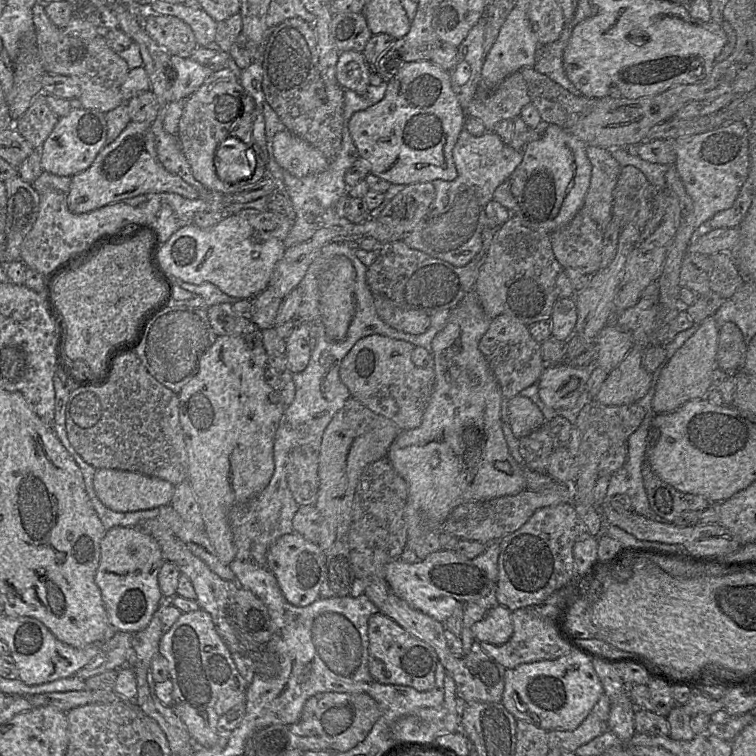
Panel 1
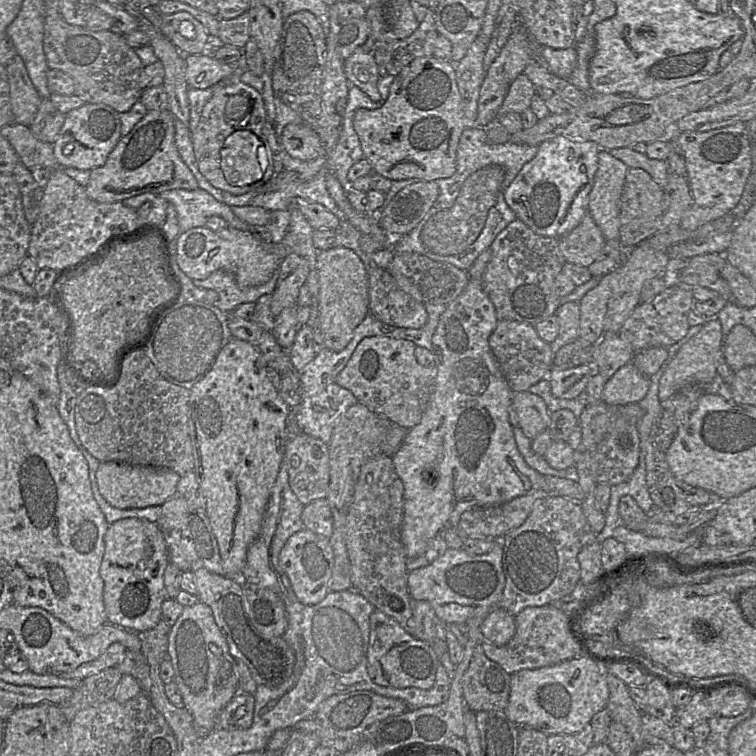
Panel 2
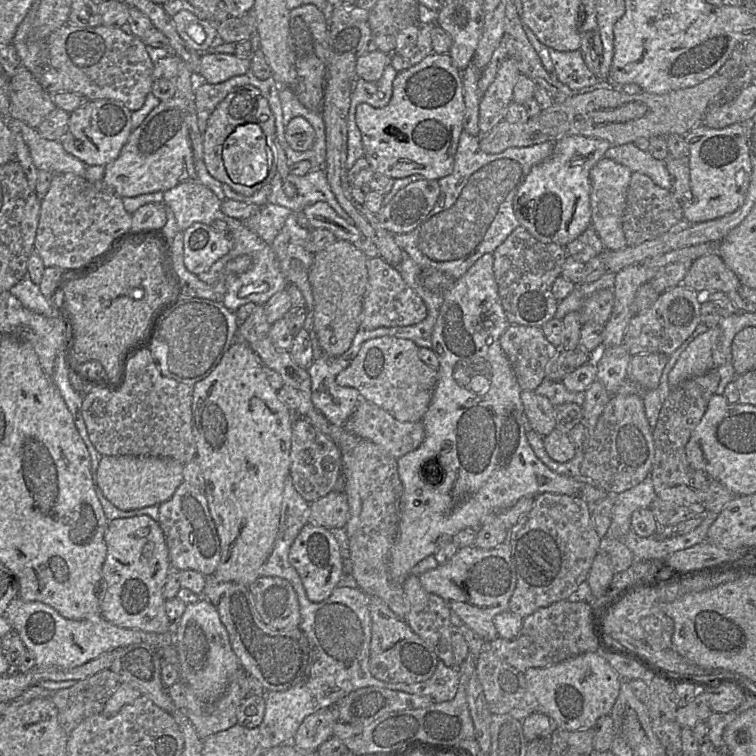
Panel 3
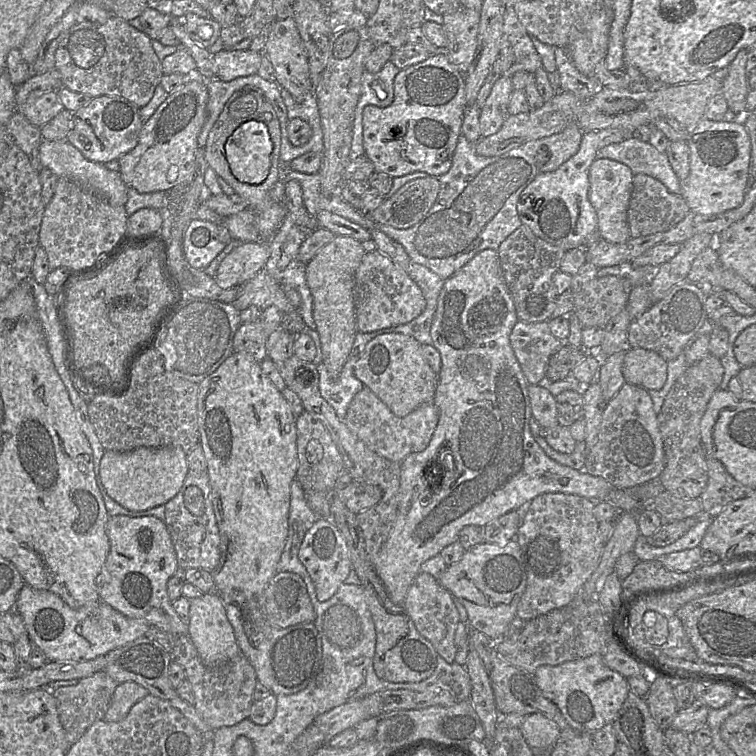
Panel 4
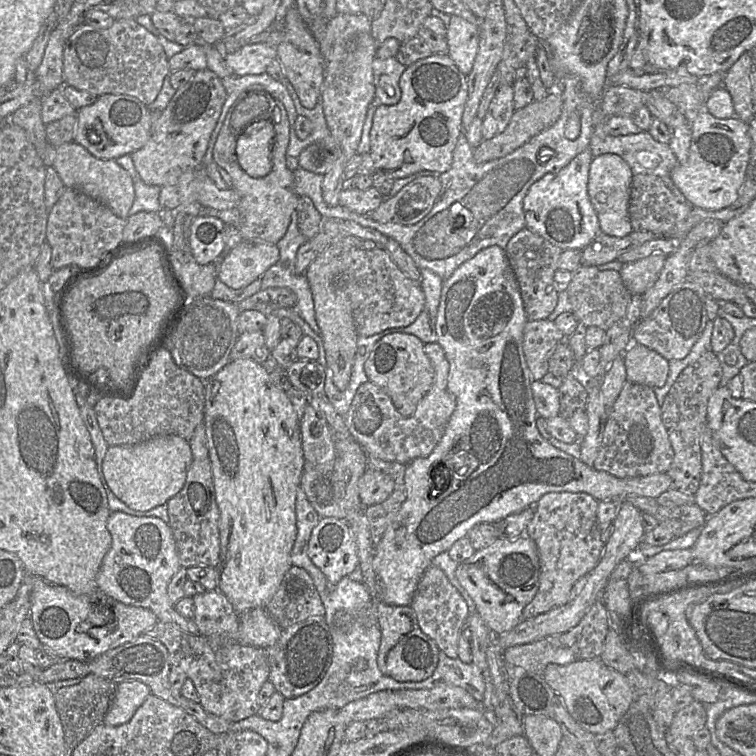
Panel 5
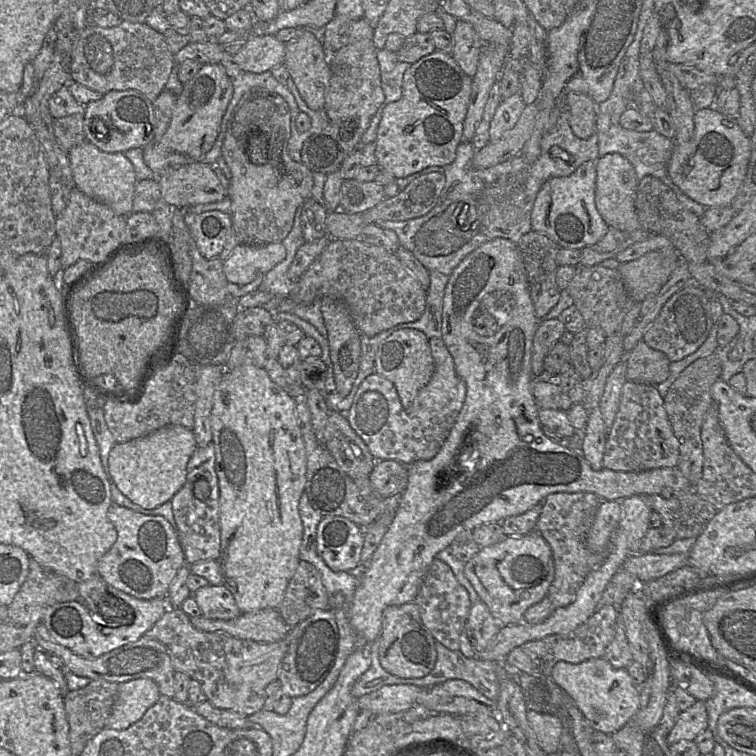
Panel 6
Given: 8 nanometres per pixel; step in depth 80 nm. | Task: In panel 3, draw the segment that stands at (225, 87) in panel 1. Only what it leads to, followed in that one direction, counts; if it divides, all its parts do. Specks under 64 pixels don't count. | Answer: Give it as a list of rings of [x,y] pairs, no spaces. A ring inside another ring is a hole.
[[[242,85],[234,88],[214,109],[207,120],[207,126],[203,134],[203,161],[209,174],[221,182],[222,184],[227,184],[236,193],[251,196],[265,185],[270,184],[274,178],[277,170],[277,145],[278,139],[276,134],[275,118],[269,107],[267,99],[262,95],[261,91],[252,85]],[[257,123],[263,130],[268,146],[270,147],[269,153],[269,171],[267,177],[255,184],[250,184],[249,182],[240,182],[240,184],[235,184],[229,182],[229,176],[226,171],[222,151],[226,139],[229,135],[239,126]]]

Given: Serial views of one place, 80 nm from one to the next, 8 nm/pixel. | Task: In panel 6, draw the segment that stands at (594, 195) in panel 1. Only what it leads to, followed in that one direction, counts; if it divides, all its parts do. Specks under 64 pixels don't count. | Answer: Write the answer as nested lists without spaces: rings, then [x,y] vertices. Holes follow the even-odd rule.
[[[606,154],[595,161],[595,205],[609,228],[621,231],[639,230],[641,224],[635,212],[635,197],[639,180],[632,164],[621,154]]]

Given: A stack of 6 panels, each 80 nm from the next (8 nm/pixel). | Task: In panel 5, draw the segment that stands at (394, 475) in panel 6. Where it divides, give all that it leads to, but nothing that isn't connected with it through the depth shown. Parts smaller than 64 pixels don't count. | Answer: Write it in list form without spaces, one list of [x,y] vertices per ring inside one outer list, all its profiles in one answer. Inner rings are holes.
[[[367,469],[358,483],[359,496],[364,507],[369,507],[386,500],[393,492],[394,481],[388,474]]]

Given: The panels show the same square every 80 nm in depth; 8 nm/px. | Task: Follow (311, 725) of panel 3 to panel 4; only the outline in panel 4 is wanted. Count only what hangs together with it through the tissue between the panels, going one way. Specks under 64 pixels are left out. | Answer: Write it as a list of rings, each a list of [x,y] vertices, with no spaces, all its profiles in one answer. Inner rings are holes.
[[[371,694],[318,715],[313,724],[323,732],[327,744],[330,739],[340,732],[348,728],[354,728],[356,724],[380,714],[380,697]]]

